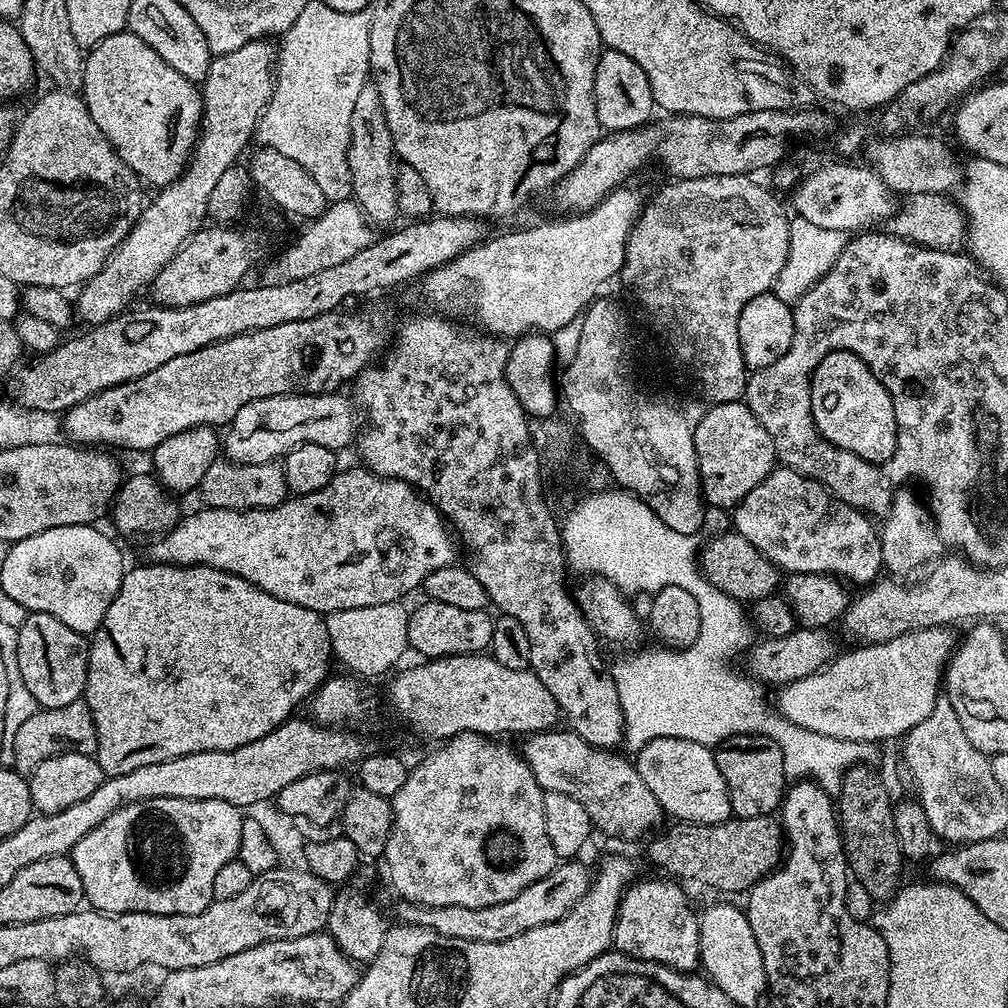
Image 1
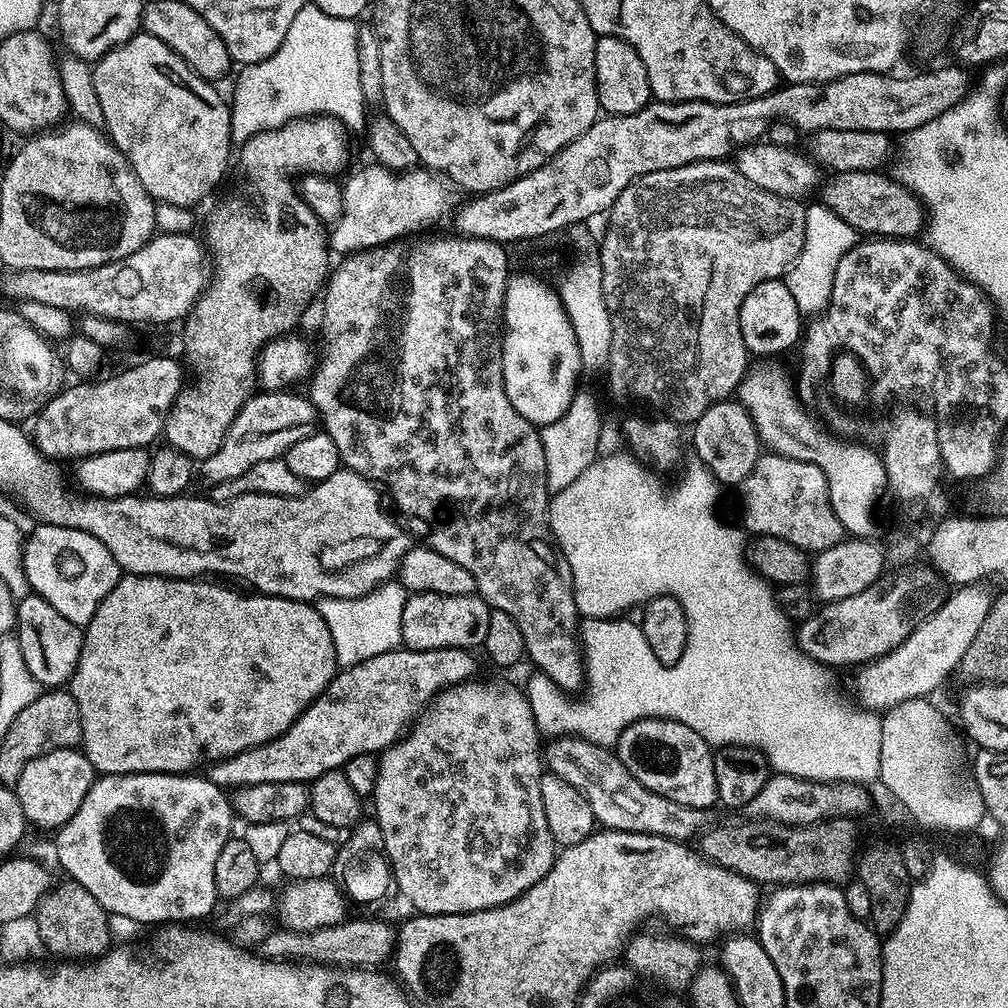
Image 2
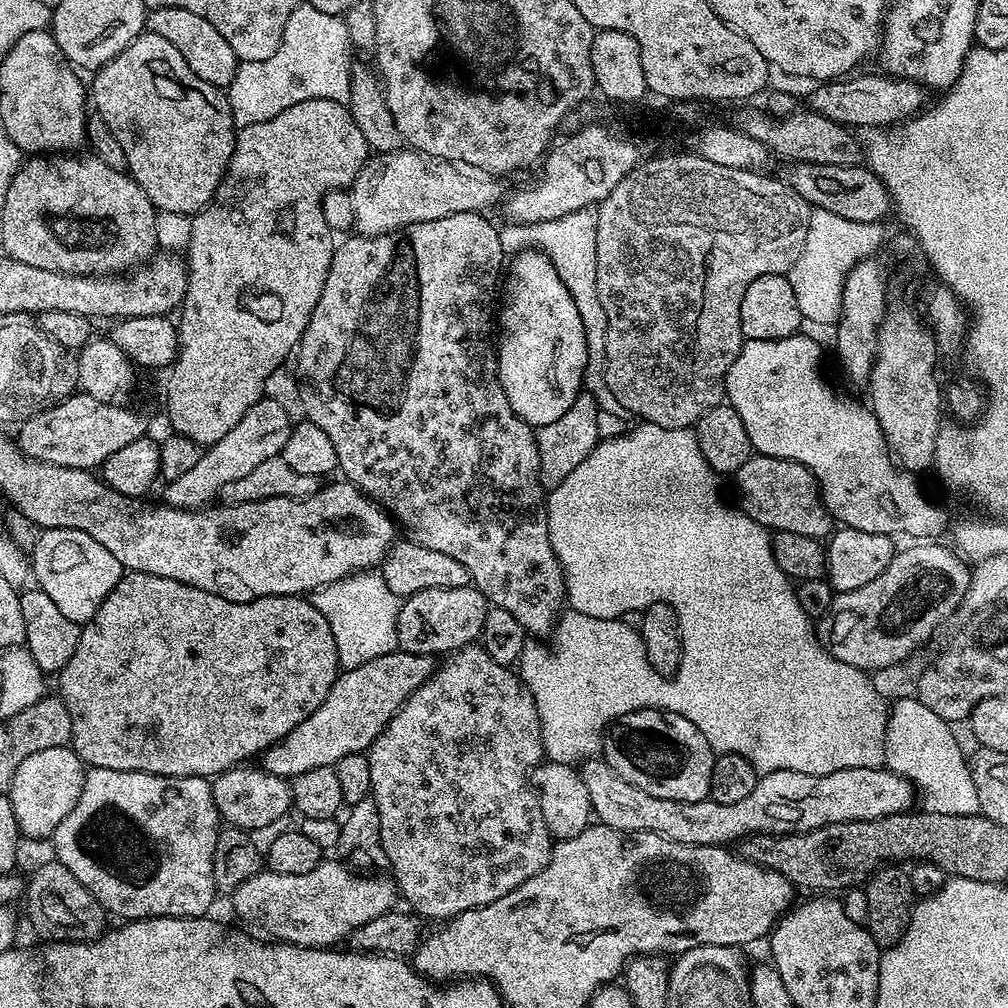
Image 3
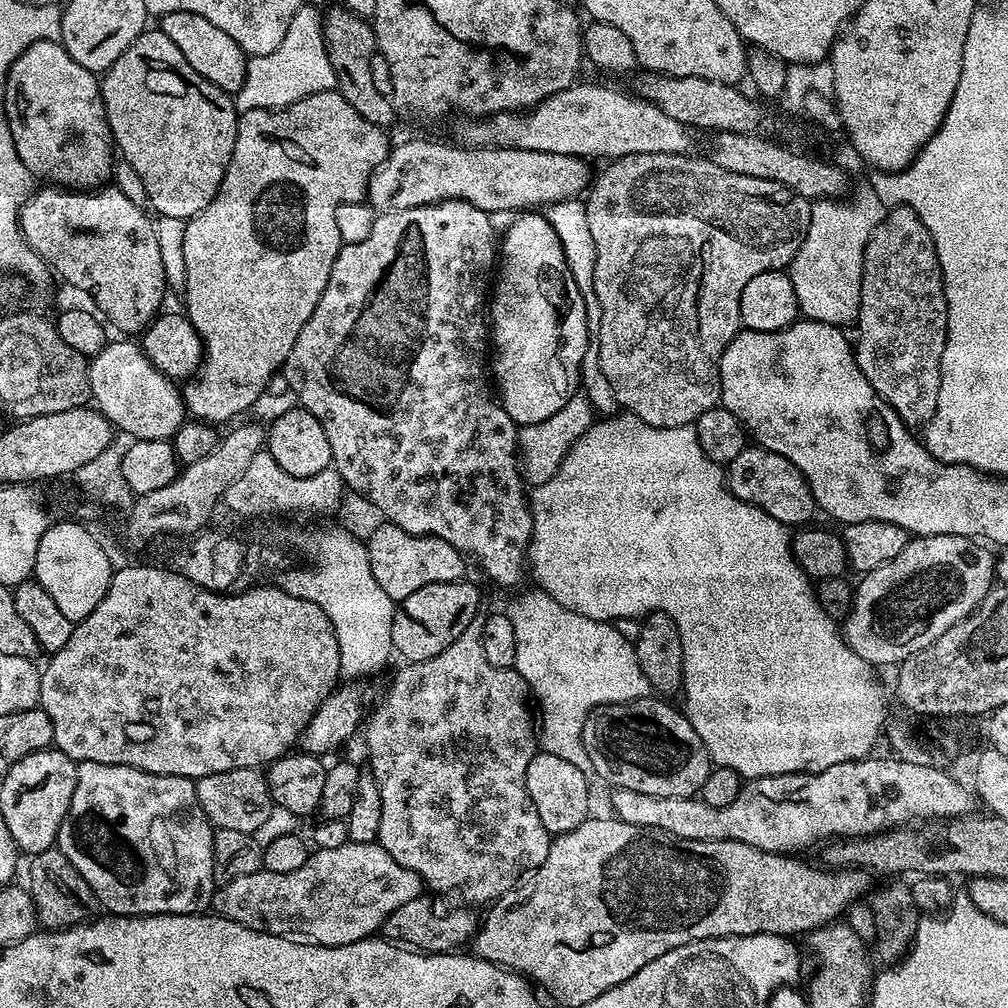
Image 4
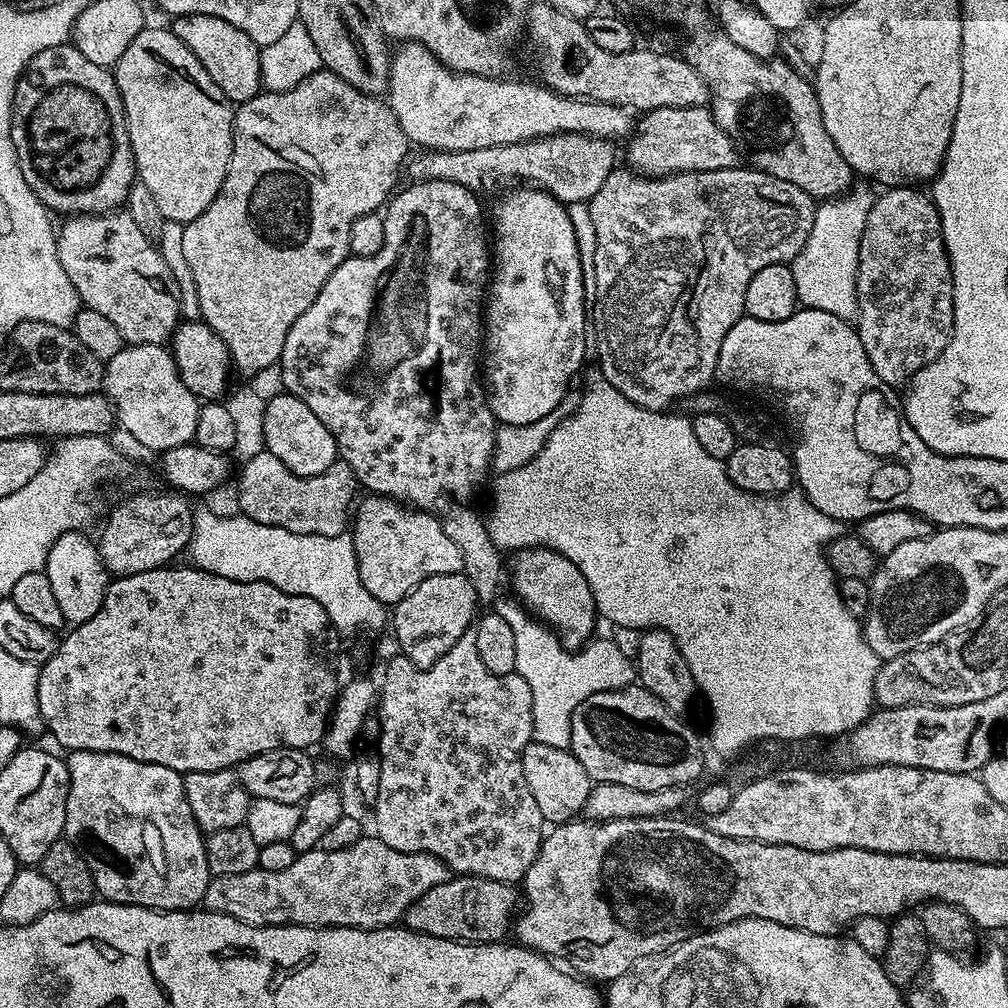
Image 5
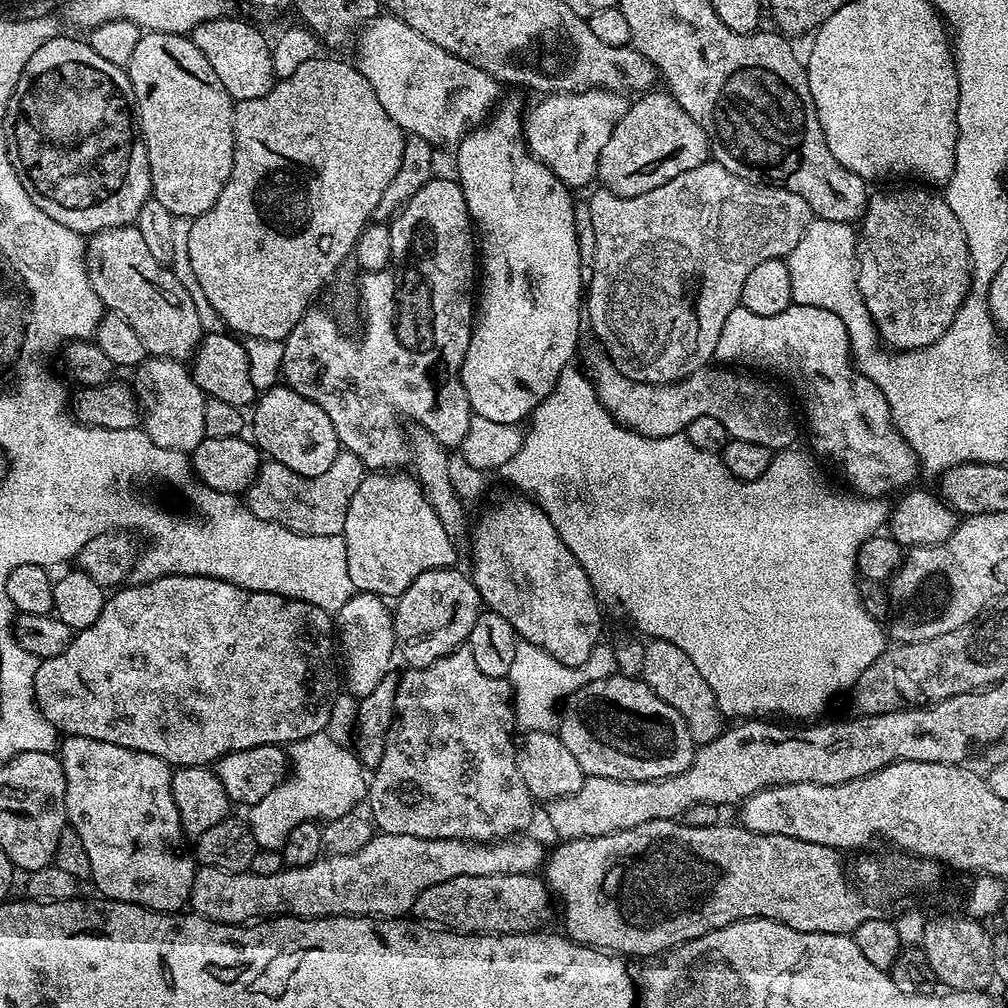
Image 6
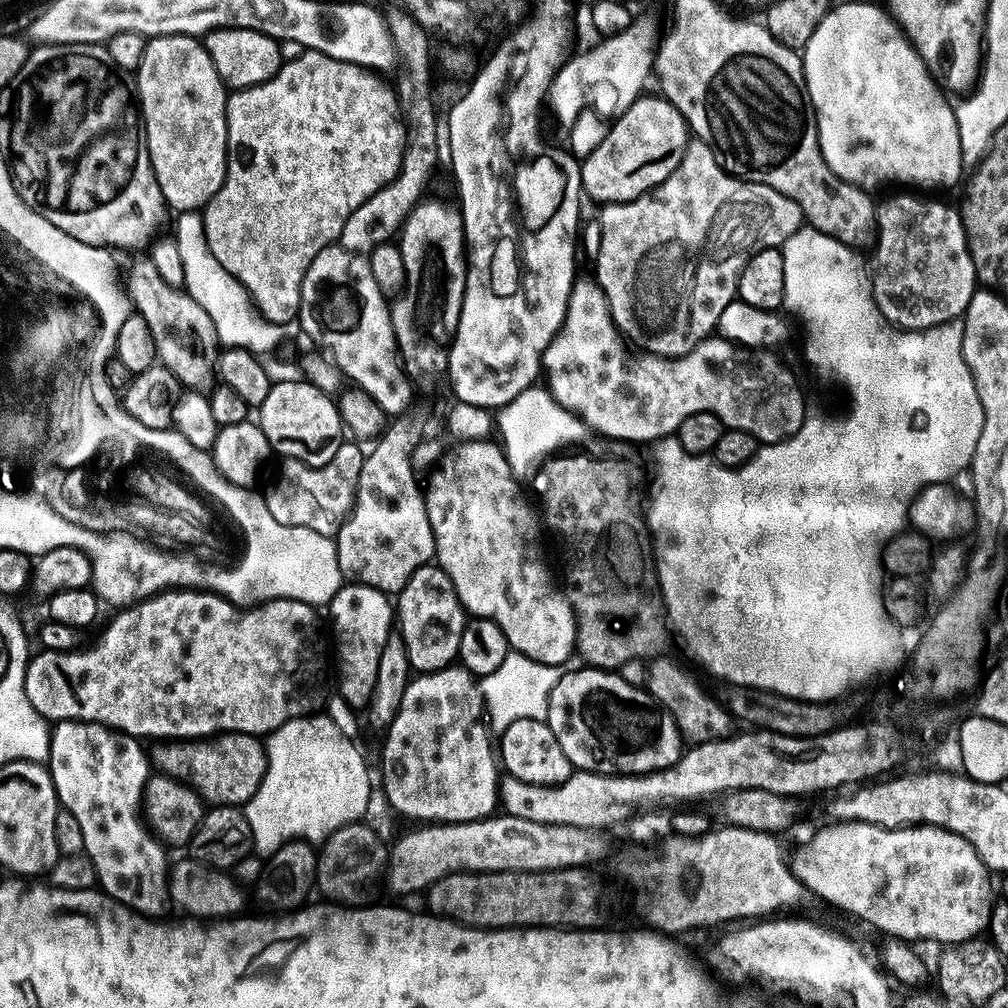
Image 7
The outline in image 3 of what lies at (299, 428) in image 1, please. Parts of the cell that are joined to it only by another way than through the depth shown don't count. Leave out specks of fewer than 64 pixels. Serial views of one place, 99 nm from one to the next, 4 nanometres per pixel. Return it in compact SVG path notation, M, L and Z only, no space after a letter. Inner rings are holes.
M261 398L257 404L250 406L242 422L238 422L238 426L234 426L234 430L230 430L226 438L211 445L200 455L198 466L194 466L194 470L186 470L182 478L167 481L168 489L162 496L163 503L170 508L199 510L211 505L219 497L222 486L226 486L226 482L234 482L237 478L243 478L245 474L250 474L250 470L254 470L254 466L280 456L290 431L288 412L278 401L268 399Z

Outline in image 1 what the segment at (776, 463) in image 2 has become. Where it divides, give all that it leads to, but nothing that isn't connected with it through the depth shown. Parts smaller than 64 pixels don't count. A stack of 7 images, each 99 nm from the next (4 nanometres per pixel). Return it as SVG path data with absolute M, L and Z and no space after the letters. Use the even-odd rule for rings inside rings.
M773 468L770 475L762 478L762 482L731 509L730 516L734 531L785 573L827 572L843 578L849 585L867 586L884 568L877 525L872 525L861 509L841 502L815 477L794 468Z

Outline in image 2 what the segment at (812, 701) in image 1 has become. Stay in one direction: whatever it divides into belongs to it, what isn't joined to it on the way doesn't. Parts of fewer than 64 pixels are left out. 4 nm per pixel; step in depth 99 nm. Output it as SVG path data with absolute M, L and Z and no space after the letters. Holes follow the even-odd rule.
M962 586L956 592L945 599L944 604L934 614L928 617L912 631L910 635L892 652L879 656L877 660L869 660L859 669L856 676L856 700L855 703L861 709L871 710L880 714L906 702L908 699L922 699L931 697L932 691L951 674L957 667L963 665L966 650L970 650L970 642L982 630L982 622L986 622L986 614L990 607L990 596L983 592L980 586Z

